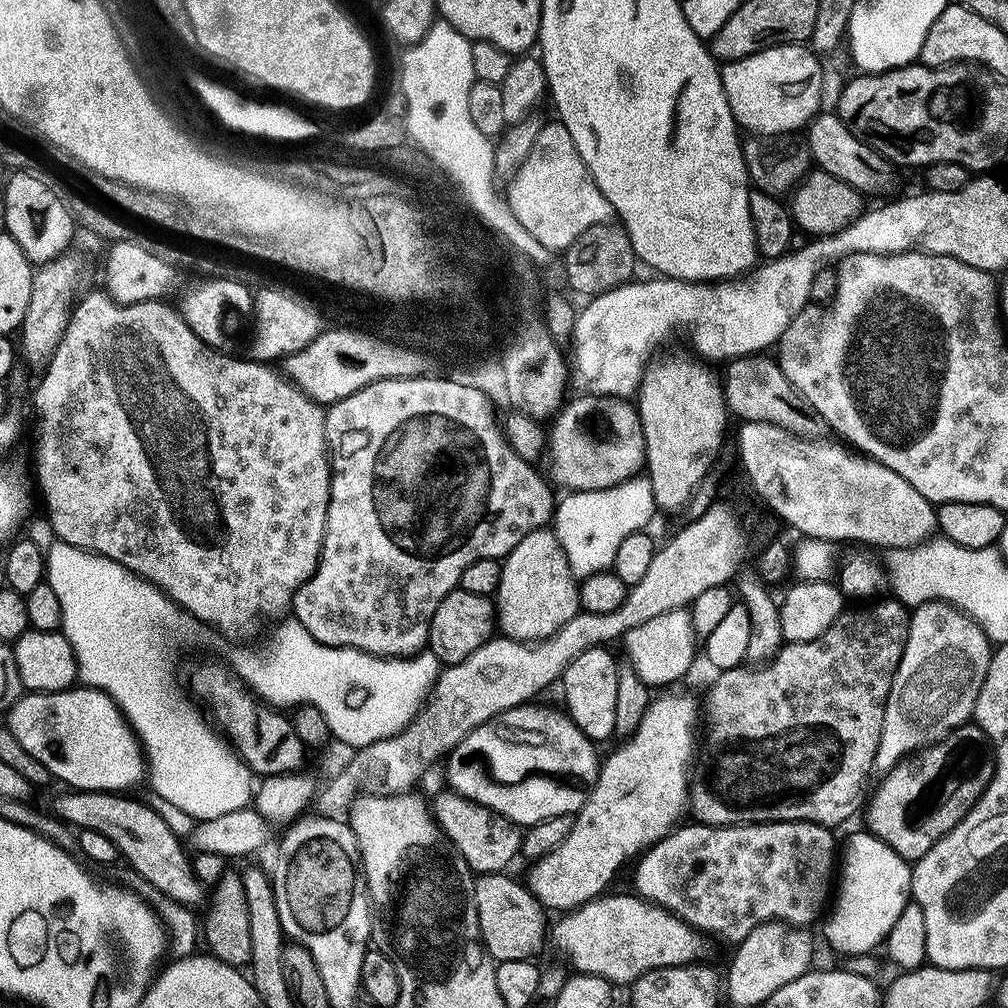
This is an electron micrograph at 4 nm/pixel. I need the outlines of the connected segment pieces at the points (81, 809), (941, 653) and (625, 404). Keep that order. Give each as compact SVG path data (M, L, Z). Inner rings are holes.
M64 790L61 796L53 798L50 812L73 829L106 834L106 838L110 838L110 842L114 842L120 851L123 863L128 863L150 887L157 888L154 890L159 895L172 899L174 903L184 904L191 910L196 908L195 904L205 903L204 884L196 877L184 853L186 848L181 837L176 836L174 830L162 822L162 818L158 818L151 803L144 801L143 804L135 800L132 794Z
M931 600L911 609L906 646L896 672L892 675L890 694L884 707L882 738L876 751L877 773L888 772L904 757L919 752L921 748L929 748L973 719L982 682L986 682L986 674L990 670L993 651L994 645L987 634L976 625L975 620L953 604L945 600Z
M588 398L569 399L551 421L552 429L546 432L546 460L548 456L548 474L546 480L549 485L557 489L568 488L569 493L593 492L606 490L610 486L618 486L632 476L641 475L644 463L644 431L640 421L640 413L635 403L624 398L608 398L600 408L600 417L596 420L596 432L592 429L592 404Z

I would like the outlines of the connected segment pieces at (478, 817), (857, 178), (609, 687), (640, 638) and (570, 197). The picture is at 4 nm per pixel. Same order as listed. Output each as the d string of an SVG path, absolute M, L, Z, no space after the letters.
M443 790L431 797L430 807L440 831L443 832L453 848L459 852L468 867L476 874L504 872L507 864L522 852L522 832L511 820L502 814L492 812L482 805L466 799L451 790Z
M824 110L812 117L806 126L806 143L811 163L819 171L834 174L834 178L842 178L850 186L854 186L862 194L868 192L884 192L892 184L893 165L887 158L878 154L870 146L866 146L843 124L835 111Z
M601 646L591 648L566 666L562 677L564 684L564 704L566 715L588 735L593 742L601 742L613 735L614 726L614 704L617 701L618 685L618 660L608 653L607 647Z
M687 609L667 611L642 622L641 626L632 627L622 637L623 644L627 661L650 688L673 685L670 683L680 679L689 670L696 652L698 654L698 637L693 630L692 615Z
M559 122L545 123L541 127L528 157L513 174L511 180L507 181L506 188L508 188L506 199L514 218L518 218L526 226L526 230L534 234L538 242L555 254L563 253L578 237L586 234L586 230L599 224L609 223L614 216L610 202L602 194L602 190L598 190L586 162L582 162L574 146L574 138L570 138L570 130L566 130L566 126Z

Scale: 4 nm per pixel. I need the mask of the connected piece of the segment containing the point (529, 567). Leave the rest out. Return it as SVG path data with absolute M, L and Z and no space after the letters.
M543 527L526 534L503 559L501 568L496 591L497 623L507 639L521 643L544 640L581 611L577 579L553 529Z

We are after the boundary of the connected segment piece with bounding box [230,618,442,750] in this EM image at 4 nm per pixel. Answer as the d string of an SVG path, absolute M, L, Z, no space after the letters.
M284 618L279 621L280 624L272 632L272 637L268 640L265 648L260 648L257 652L251 652L251 647L240 646L236 653L232 656L230 667L263 703L271 706L276 710L291 710L298 704L309 704L310 706L318 706L318 710L322 710L322 714L326 718L326 726L330 726L333 741L341 740L344 744L349 744L349 749L365 748L379 740L385 740L391 736L397 736L403 728L408 727L408 723L413 720L420 712L420 706L432 695L432 687L436 685L436 679L440 676L442 665L440 660L430 651L422 651L417 656L411 658L385 658L382 656L372 656L369 652L359 652L357 648L331 648L316 639L302 627L294 618Z

